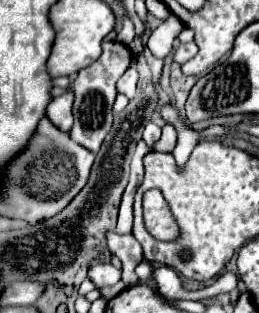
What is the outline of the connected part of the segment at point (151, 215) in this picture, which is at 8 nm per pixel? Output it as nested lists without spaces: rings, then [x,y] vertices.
[[[150,189],[144,193],[142,207],[144,207],[144,225],[150,231],[150,235],[168,241],[178,237],[178,225],[158,189]]]

